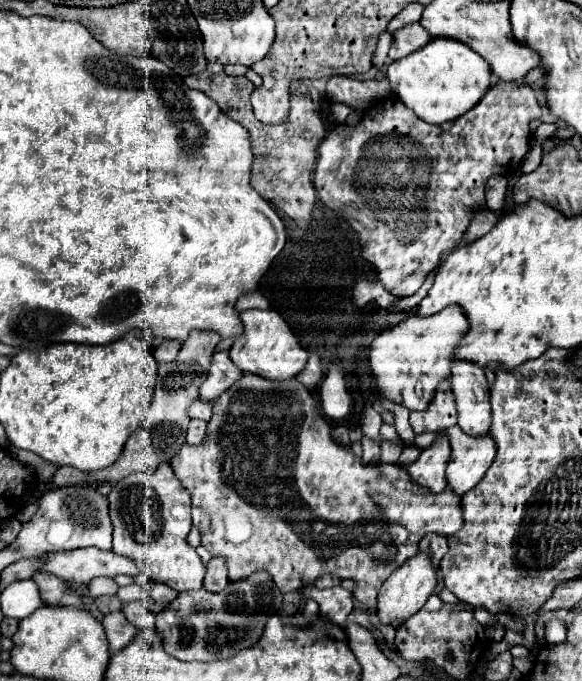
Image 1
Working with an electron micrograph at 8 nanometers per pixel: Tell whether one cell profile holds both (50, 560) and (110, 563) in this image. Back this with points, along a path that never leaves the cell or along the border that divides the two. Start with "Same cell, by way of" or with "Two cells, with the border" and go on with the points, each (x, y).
Same cell, by way of (78, 559), (106, 572)

